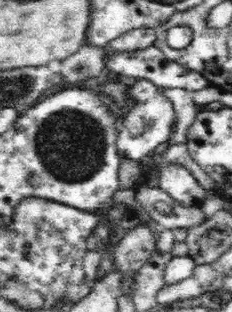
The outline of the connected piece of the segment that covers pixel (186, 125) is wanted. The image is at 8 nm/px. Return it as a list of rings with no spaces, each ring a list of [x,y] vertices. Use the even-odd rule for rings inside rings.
[[[163,88],[161,91],[174,104],[176,112],[175,131],[170,134],[168,144],[185,144],[197,116],[197,104],[193,102],[192,91],[185,88]]]

